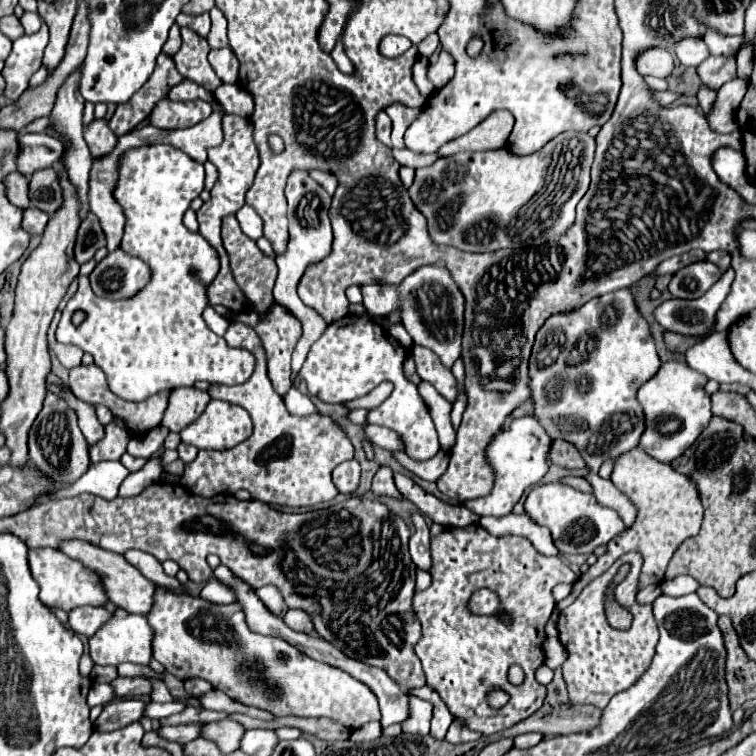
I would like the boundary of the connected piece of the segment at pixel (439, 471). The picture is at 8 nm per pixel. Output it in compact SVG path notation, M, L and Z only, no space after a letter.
M392 452L392 456L394 456L406 470L410 470L412 474L416 474L416 476L420 476L420 478L424 478L424 480L430 480L430 482L436 482L436 480L444 474L444 470L446 470L446 466L448 466L448 454L446 454L446 452L438 452L434 458L430 458L430 460L426 460L426 462L414 462L412 458L404 456L402 452Z

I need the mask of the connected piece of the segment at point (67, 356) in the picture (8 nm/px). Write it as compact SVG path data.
M76 280L70 284L70 290L68 290L68 294L64 296L64 300L60 302L58 312L54 314L54 320L52 320L50 330L48 330L48 346L50 346L50 352L54 352L54 354L56 354L56 358L60 360L60 364L62 364L66 370L72 370L74 366L78 366L78 364L80 364L80 360L82 360L82 350L80 350L80 348L76 348L76 346L60 344L60 342L56 340L56 336L54 336L54 332L56 332L56 324L58 324L58 320L60 320L60 310L66 306L66 300L74 294L74 290L76 290Z

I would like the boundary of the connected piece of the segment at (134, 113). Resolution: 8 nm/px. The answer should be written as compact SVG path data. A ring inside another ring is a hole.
M160 52L150 80L132 96L132 100L128 100L126 104L120 104L116 108L114 116L108 122L110 130L118 136L134 130L142 120L148 118L148 114L152 112L156 102L162 100L170 92L170 88L174 88L182 80L184 80L184 76L176 70L172 56Z

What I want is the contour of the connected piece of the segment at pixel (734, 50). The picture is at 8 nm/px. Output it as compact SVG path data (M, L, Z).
M706 30L704 38L702 38L710 50L712 56L726 56L726 58L734 58L738 54L738 50L744 44L744 34L742 36L722 36L718 32Z

